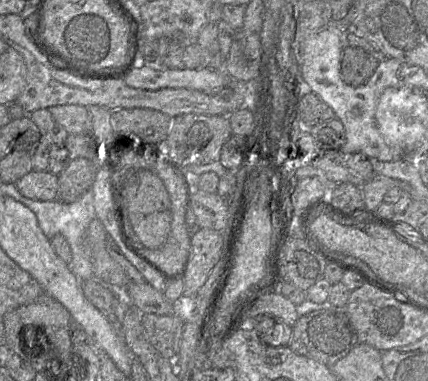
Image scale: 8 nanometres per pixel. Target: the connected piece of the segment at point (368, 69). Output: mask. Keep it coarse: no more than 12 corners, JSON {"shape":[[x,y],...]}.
{"shape":[[345,45],[341,77],[352,87],[368,83],[381,58]]}

